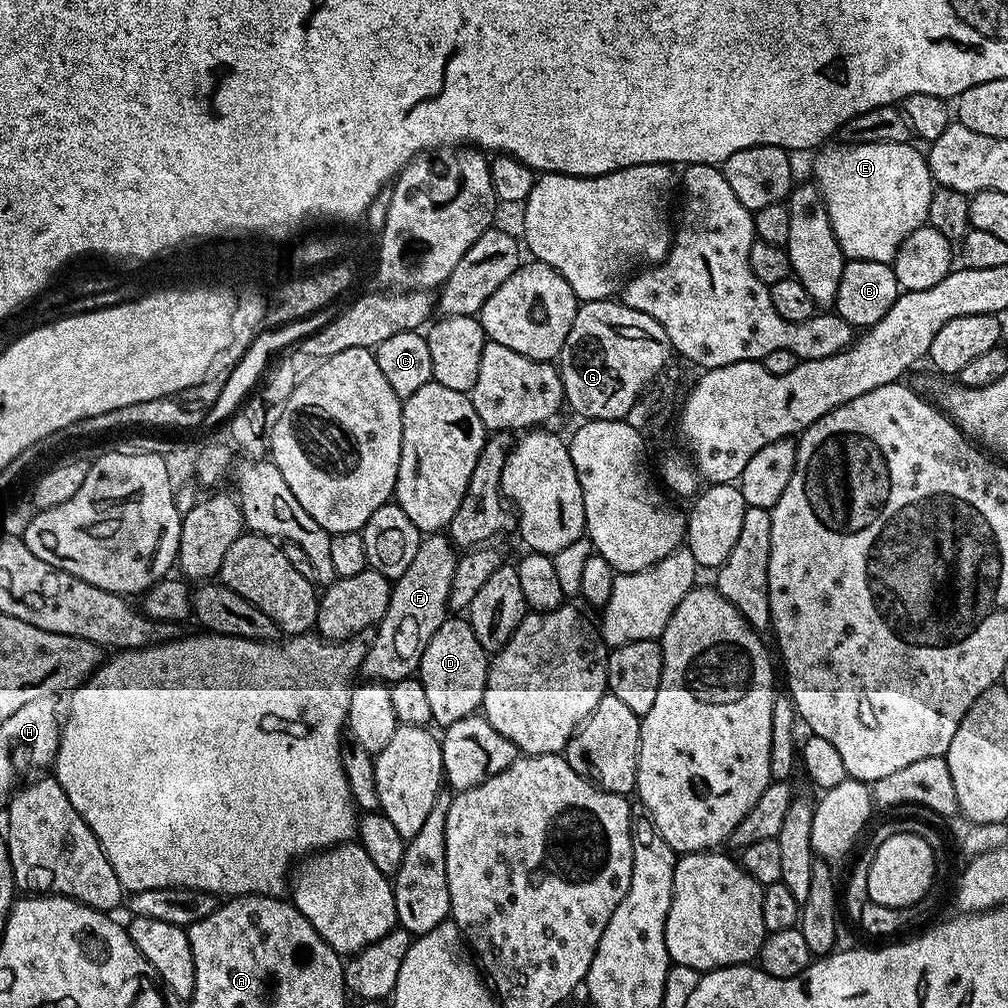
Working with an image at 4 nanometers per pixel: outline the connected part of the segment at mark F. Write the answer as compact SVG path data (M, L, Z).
M428 534L421 539L409 569L393 583L390 606L377 624L378 634L364 655L360 672L365 679L391 684L419 669L426 646L448 618L450 585L457 559L457 549L447 535Z

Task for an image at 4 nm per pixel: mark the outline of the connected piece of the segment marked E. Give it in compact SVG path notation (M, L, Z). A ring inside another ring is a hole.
M836 142L833 144L833 148L825 147L819 153L821 156L816 160L814 180L821 196L824 197L824 205L834 234L840 243L840 249L848 260L873 260L891 264L896 259L902 242L910 234L914 234L914 230L925 227L928 219L934 181L925 153L919 152L915 148L917 145L912 142L906 144L891 144L890 142L841 144Z

